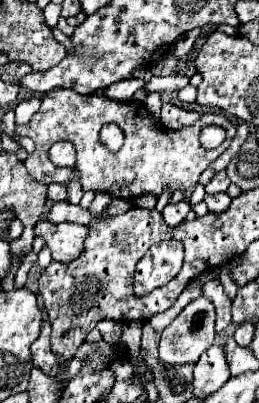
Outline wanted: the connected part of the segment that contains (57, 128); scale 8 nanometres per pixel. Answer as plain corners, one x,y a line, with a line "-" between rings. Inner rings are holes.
64,88
54,90
56,91
44,94
40,111
26,125
26,137
30,137
36,143
36,149
26,157
24,165
28,173
44,185
50,183
64,185
74,177
74,169
56,167
48,157
48,151
56,141
70,141
76,149
76,169
84,191
108,191
114,197
136,199
144,193
160,195
166,187
172,189
182,187
188,199
194,187
198,185
198,179
204,173
204,169
228,149
236,135
234,123
226,119
222,113
206,113
198,119
198,123
178,131
170,131
154,127
152,117
146,111
144,103
138,101
122,103
108,97
100,97
96,93
84,97
76,91
70,93
70,89
-
104,123
116,123
124,131
126,139
118,153
108,151
100,141
98,133
-
206,125
218,125
226,129
226,139
218,149
204,149
200,145
200,131

